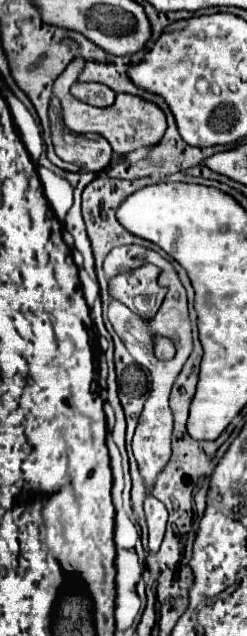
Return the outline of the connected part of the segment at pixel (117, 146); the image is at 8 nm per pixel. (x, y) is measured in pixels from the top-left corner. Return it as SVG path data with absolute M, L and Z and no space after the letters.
M63 71L63 75L59 75L59 79L53 85L53 95L59 97L61 107L63 107L65 127L75 134L99 133L103 135L111 143L113 153L117 155L125 155L139 147L147 147L147 127L159 127L159 117L163 117L163 111L155 103L147 103L139 97L121 93L117 95L111 107L105 107L105 109L91 107L69 93L69 81L71 79Z

